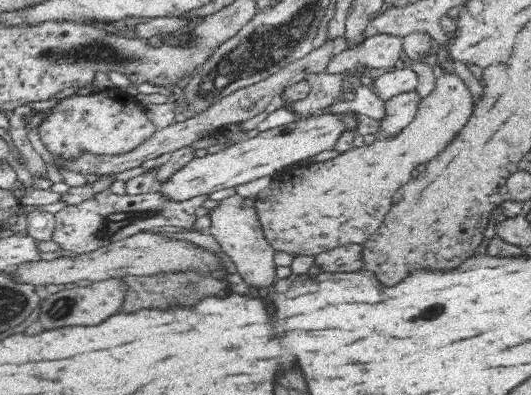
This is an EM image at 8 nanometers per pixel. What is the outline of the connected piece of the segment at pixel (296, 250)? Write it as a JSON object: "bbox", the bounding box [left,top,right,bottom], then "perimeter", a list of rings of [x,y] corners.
{"bbox":[254,71,471,257],"perimeter":[[[453,71],[441,72],[436,81],[435,90],[419,102],[415,118],[401,130],[397,138],[375,140],[371,145],[351,148],[327,161],[317,161],[297,168],[295,172],[285,174],[281,180],[272,180],[268,187],[258,192],[254,200],[256,213],[265,239],[275,251],[287,252],[291,257],[315,257],[316,254],[333,250],[337,246],[348,246],[349,242],[362,246],[365,240],[375,234],[377,226],[383,222],[383,216],[391,208],[393,195],[401,185],[407,184],[415,166],[431,160],[439,150],[443,150],[471,114],[471,96],[460,76]]]}

